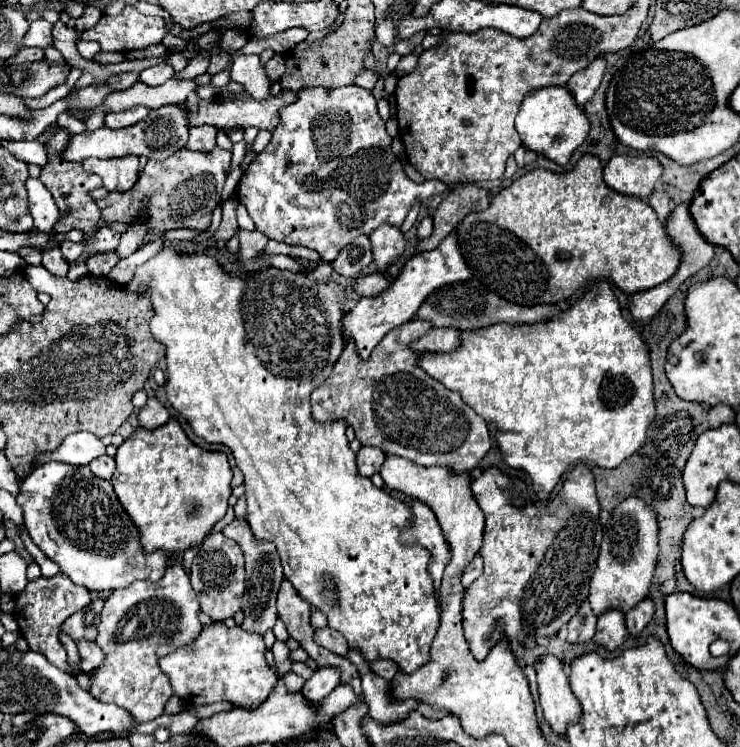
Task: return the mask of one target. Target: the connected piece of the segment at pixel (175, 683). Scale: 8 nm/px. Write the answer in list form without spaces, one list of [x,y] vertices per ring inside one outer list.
[[[223,622],[205,626],[201,638],[195,642],[195,650],[175,650],[161,658],[161,668],[169,674],[171,686],[179,698],[189,704],[213,704],[227,700],[237,708],[255,710],[263,704],[277,684],[277,676],[265,660],[265,642],[257,634],[239,630],[239,626],[227,628]]]

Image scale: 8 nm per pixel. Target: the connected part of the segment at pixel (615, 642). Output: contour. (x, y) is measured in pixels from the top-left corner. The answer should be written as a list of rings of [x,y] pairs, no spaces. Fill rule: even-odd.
[[[609,610],[605,618],[599,618],[593,644],[603,646],[605,650],[615,650],[625,642],[625,638],[627,638],[627,628],[625,628],[625,618],[621,612]]]

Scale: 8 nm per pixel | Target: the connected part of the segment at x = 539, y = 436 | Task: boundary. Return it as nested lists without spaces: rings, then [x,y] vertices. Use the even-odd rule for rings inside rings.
[[[599,280],[595,282],[573,306],[569,306],[569,310],[565,310],[559,318],[553,318],[549,322],[537,322],[537,324],[529,324],[529,326],[511,326],[511,324],[493,324],[481,330],[465,330],[459,332],[459,340],[461,346],[455,352],[443,354],[443,352],[423,352],[419,356],[419,366],[435,380],[439,380],[445,388],[455,390],[461,394],[463,402],[467,406],[471,406],[489,426],[493,438],[499,444],[499,450],[503,454],[503,460],[507,462],[509,468],[519,468],[523,472],[527,472],[527,476],[533,482],[533,490],[537,494],[537,498],[541,502],[545,502],[549,498],[549,494],[553,492],[553,488],[557,486],[559,478],[563,476],[563,472],[567,472],[569,468],[575,466],[575,462],[597,462],[597,466],[601,468],[617,468],[625,458],[629,458],[631,454],[635,454],[647,438],[647,428],[653,422],[653,414],[655,414],[655,406],[653,406],[653,378],[651,378],[651,362],[649,362],[649,352],[647,346],[641,338],[641,334],[631,326],[631,322],[627,322],[621,316],[621,308],[619,302],[613,294],[613,290],[609,288],[607,280]],[[553,446],[557,446],[557,450],[565,450],[565,454],[557,454],[557,458],[550,458],[550,450]]]

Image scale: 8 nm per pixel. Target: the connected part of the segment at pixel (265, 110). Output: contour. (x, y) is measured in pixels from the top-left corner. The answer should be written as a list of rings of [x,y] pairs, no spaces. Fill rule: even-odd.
[[[281,90],[277,96],[269,94],[265,100],[253,100],[249,92],[239,92],[239,94],[233,94],[233,98],[217,96],[213,100],[199,100],[199,108],[195,112],[189,110],[187,102],[181,102],[179,108],[185,110],[189,126],[211,124],[211,126],[217,126],[217,128],[223,128],[223,130],[255,126],[259,130],[275,130],[275,126],[279,122],[279,108],[285,106],[285,104],[291,104],[295,100],[297,100],[297,92],[291,92],[291,90]]]

